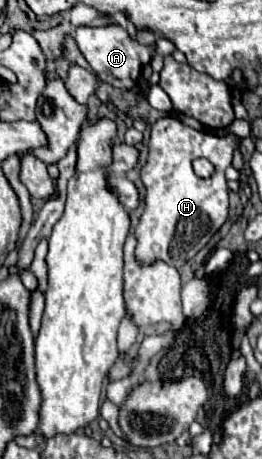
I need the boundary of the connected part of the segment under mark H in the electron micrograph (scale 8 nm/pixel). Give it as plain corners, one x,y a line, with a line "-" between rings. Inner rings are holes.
161,117
157,123
151,127
151,139
149,139
149,157
147,163
141,167
141,181
145,185
145,213
141,215
141,221
135,229
137,235
137,259
139,261
157,261
163,259
165,263
173,265
179,269
185,261
195,257
207,243
209,239
219,231
219,227
227,221
229,217
229,189
225,170
231,165
233,153
237,147
239,139
233,133
219,137
215,133
207,131
197,131
193,127
187,127
181,123
177,117
-
193,157
207,157
215,165
215,173
207,179
197,177
191,161

